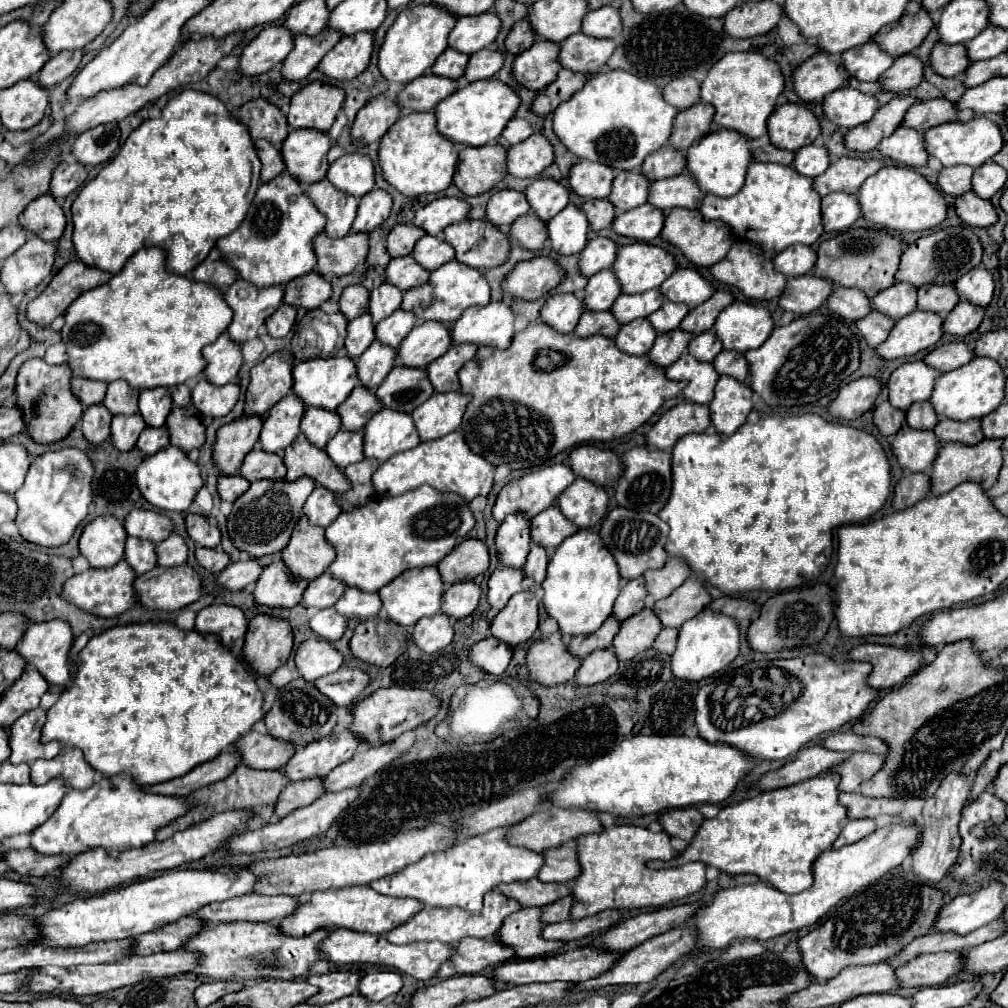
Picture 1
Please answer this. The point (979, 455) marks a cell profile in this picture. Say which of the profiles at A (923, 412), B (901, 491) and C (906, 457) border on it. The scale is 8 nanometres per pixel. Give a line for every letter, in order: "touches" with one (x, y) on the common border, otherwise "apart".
A: apart
B: touches (930, 484)
C: touches (935, 458)

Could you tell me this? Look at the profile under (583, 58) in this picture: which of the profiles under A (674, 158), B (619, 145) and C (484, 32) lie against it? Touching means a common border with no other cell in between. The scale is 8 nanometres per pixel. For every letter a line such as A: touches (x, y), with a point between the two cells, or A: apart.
A: apart
B: touches (596, 73)
C: apart

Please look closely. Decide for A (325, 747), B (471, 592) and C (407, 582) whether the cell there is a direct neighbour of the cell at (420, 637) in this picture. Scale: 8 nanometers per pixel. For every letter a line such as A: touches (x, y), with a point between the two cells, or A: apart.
A: apart
B: touches (448, 615)
C: touches (424, 617)

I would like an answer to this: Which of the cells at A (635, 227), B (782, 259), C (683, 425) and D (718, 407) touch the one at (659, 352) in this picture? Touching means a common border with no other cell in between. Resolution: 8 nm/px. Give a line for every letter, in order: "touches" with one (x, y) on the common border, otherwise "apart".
A: apart
B: apart
C: apart
D: apart

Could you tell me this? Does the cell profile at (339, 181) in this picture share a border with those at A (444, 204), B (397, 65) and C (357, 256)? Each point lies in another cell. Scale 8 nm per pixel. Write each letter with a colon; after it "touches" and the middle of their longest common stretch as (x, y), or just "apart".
A: apart
B: apart
C: apart

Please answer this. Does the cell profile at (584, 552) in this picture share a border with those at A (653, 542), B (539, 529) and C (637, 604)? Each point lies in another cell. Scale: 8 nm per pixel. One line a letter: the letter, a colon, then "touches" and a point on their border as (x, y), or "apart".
A: touches (611, 555)
B: touches (565, 539)
C: touches (616, 597)

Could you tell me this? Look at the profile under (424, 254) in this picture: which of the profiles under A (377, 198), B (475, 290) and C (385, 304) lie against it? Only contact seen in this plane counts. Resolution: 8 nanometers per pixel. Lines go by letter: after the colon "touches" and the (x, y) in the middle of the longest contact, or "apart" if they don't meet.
A: apart
B: touches (441, 265)
C: apart

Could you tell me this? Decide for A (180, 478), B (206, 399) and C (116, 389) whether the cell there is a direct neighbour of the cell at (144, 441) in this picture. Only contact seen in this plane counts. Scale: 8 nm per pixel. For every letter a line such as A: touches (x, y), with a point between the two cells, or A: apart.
A: touches (157, 451)
B: apart
C: apart

